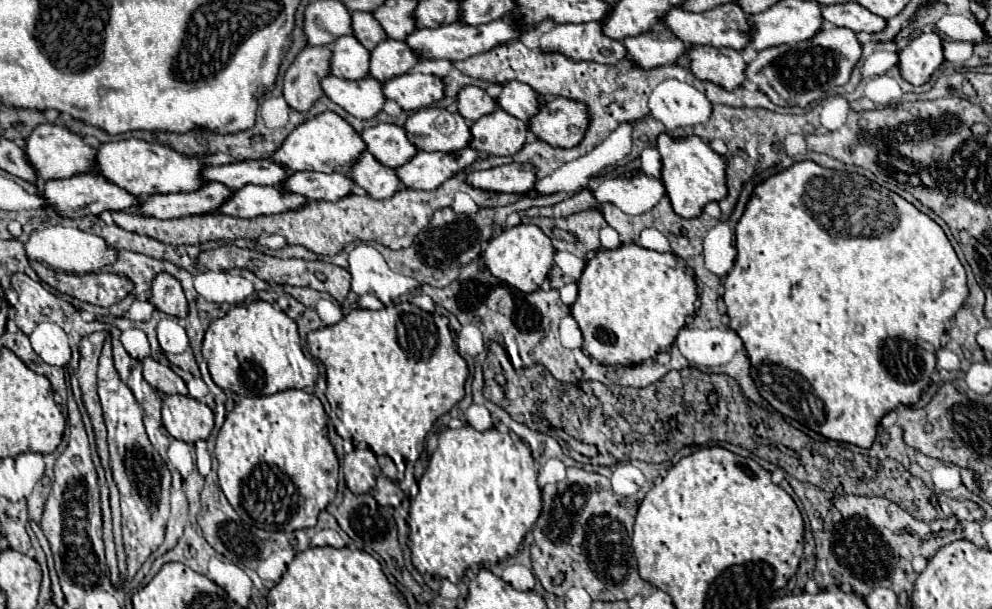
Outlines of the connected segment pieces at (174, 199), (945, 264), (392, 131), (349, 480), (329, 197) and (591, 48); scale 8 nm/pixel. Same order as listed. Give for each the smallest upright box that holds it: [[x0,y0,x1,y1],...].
[[140,183,234,219],[724,161,968,449],[360,123,418,169],[342,449,380,495],[284,171,354,201],[540,23,626,65]]

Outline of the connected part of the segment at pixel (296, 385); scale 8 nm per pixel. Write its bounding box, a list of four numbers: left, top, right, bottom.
[202,299,318,397]

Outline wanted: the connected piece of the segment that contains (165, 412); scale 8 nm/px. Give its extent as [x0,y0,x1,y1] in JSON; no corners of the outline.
[162,395,214,445]

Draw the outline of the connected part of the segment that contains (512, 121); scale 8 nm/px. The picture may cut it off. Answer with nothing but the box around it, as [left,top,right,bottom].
[470,107,530,155]

